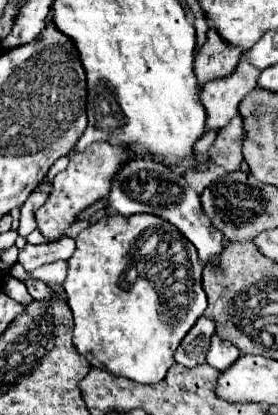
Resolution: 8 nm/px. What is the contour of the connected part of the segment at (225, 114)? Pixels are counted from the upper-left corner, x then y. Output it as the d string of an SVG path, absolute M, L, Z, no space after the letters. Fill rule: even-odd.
M241 58L237 70L231 76L201 86L199 96L207 112L205 132L223 128L237 114L239 102L257 86L259 74L261 70L253 68L247 60Z

